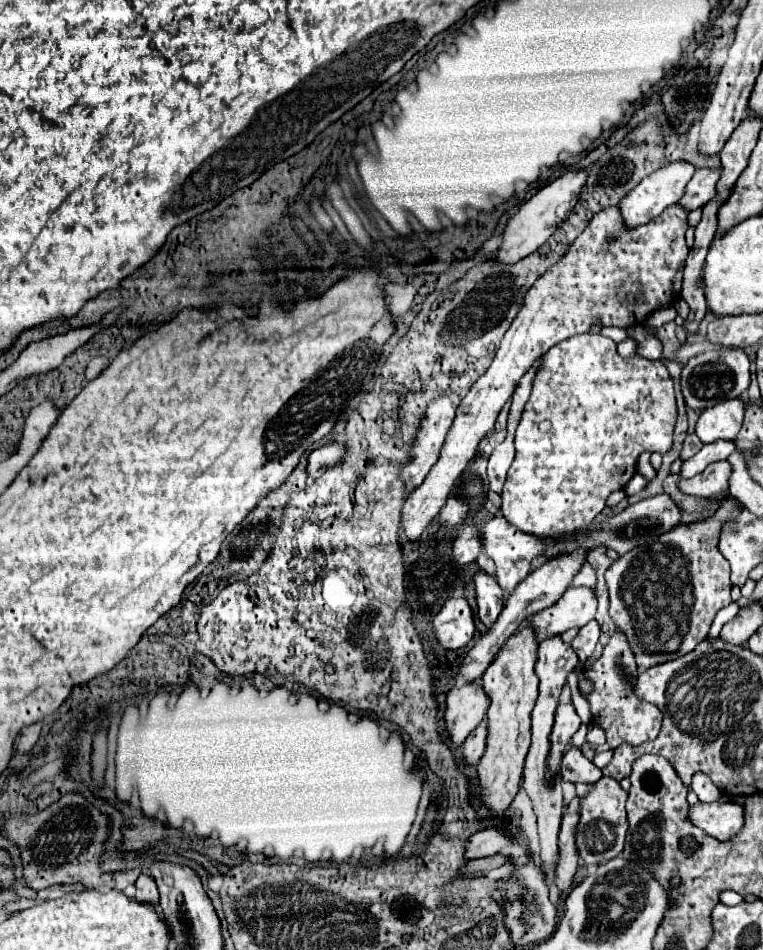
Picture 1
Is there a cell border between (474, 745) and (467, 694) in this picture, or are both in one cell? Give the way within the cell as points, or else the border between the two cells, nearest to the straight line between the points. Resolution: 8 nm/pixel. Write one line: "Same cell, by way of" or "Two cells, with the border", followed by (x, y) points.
Two cells, with the border (461, 747), (468, 738), (468, 735), (485, 718)

